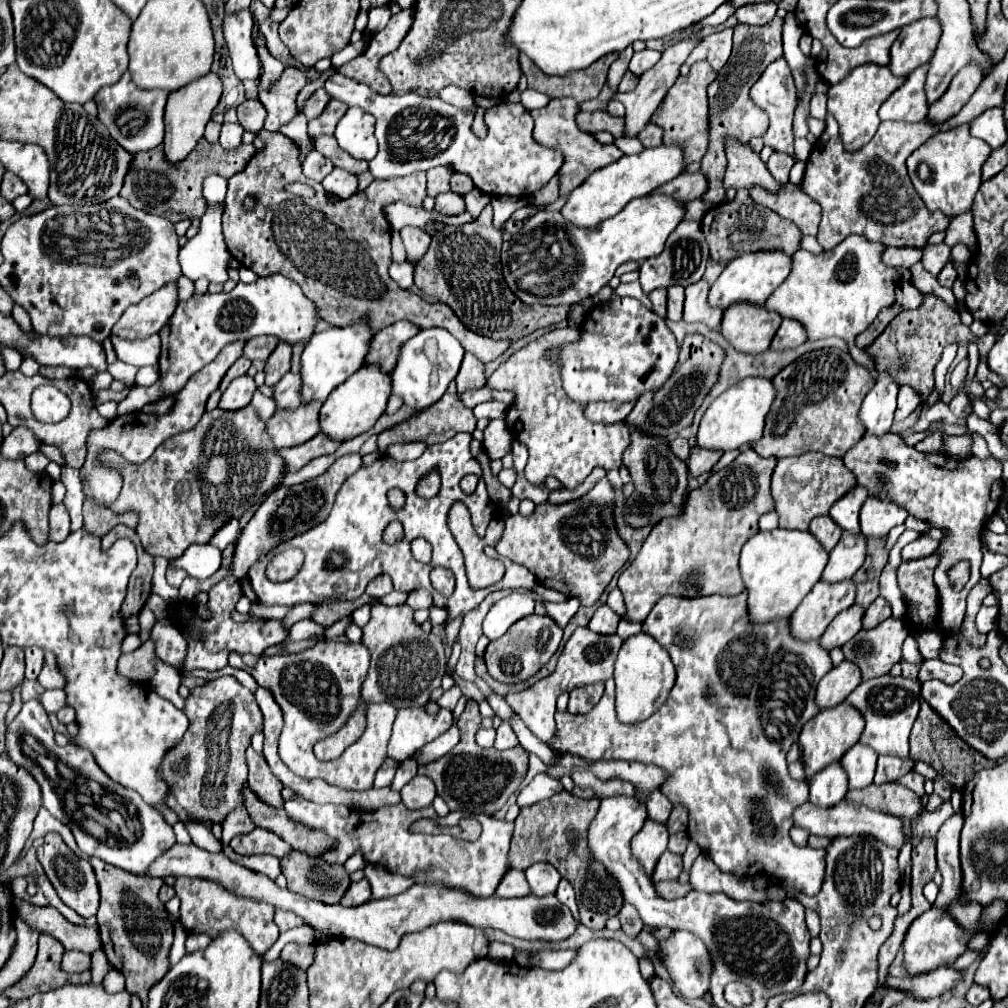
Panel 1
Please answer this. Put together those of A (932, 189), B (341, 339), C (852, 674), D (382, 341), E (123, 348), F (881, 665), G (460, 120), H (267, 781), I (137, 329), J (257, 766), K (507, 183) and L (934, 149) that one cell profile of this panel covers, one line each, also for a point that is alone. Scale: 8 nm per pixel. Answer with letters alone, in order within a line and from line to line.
A L
B
C
D
E
F
G K
H J
I

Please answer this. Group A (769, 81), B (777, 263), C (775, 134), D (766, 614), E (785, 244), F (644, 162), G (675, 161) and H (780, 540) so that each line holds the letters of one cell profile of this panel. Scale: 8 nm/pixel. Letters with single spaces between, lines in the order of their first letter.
A C
B
D H
E
F G

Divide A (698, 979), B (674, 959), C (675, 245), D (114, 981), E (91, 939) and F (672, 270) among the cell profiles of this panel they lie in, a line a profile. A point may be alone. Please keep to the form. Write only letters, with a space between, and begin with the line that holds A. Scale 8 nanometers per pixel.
A B
C F
D
E

